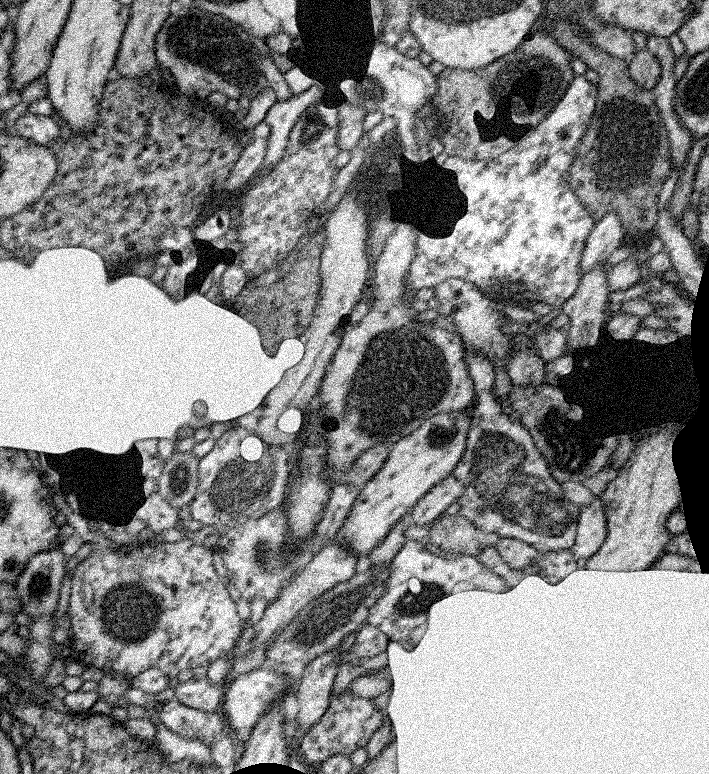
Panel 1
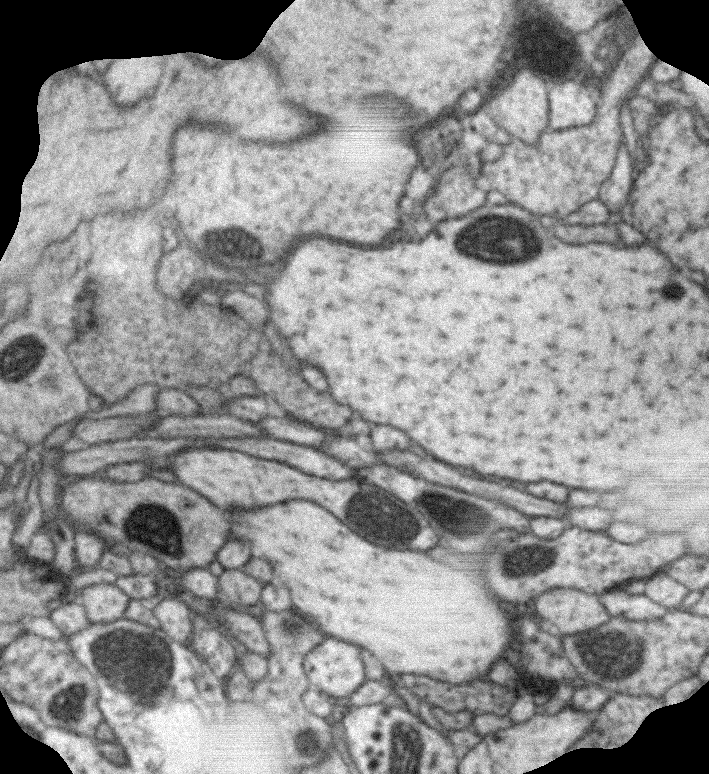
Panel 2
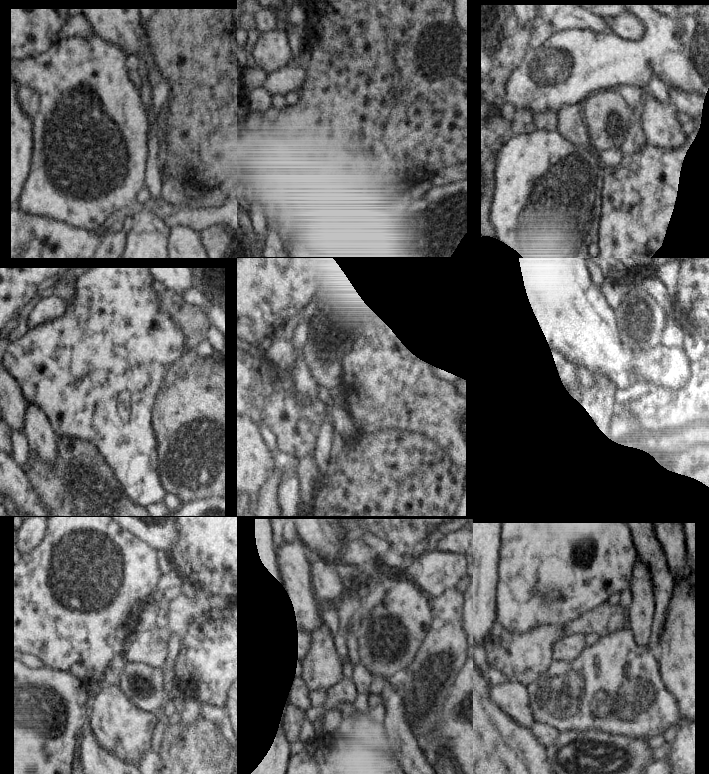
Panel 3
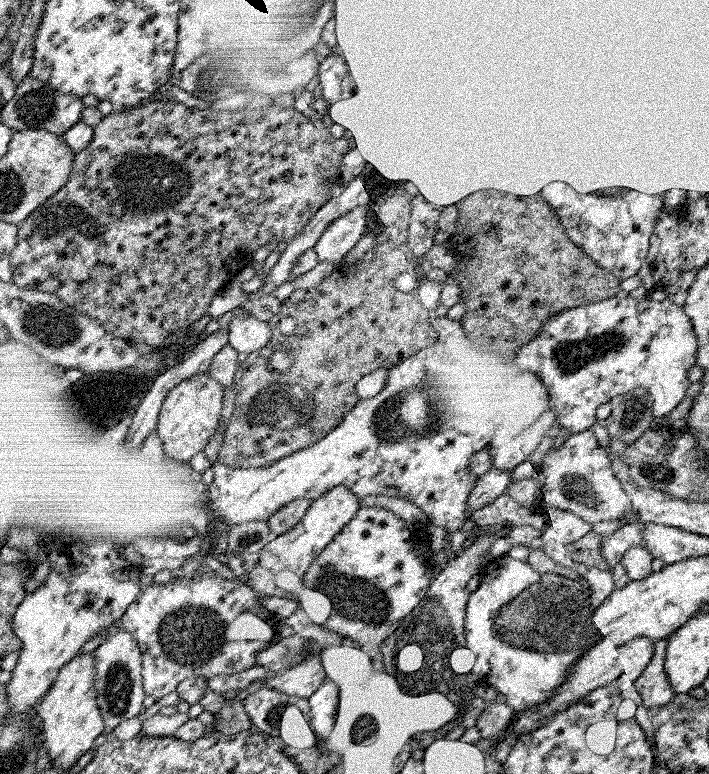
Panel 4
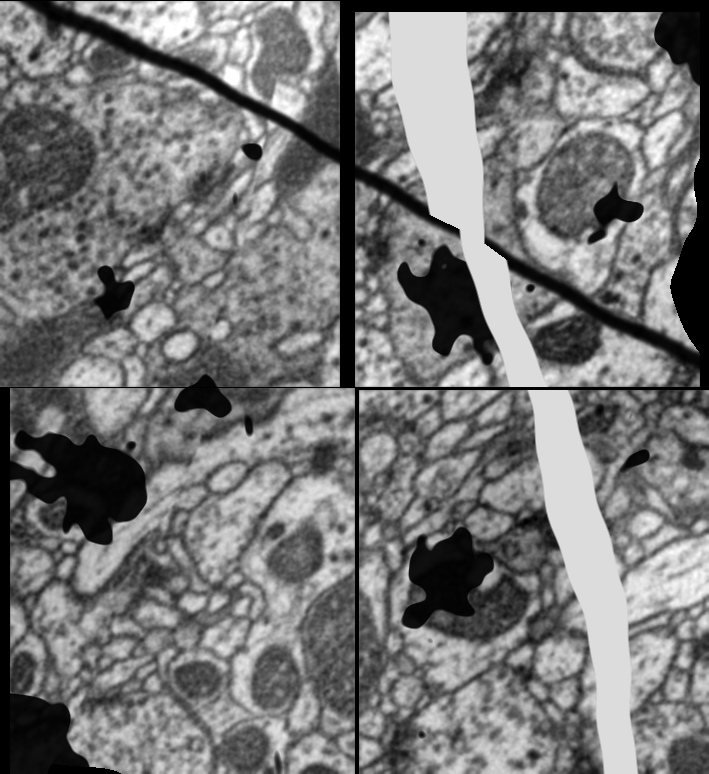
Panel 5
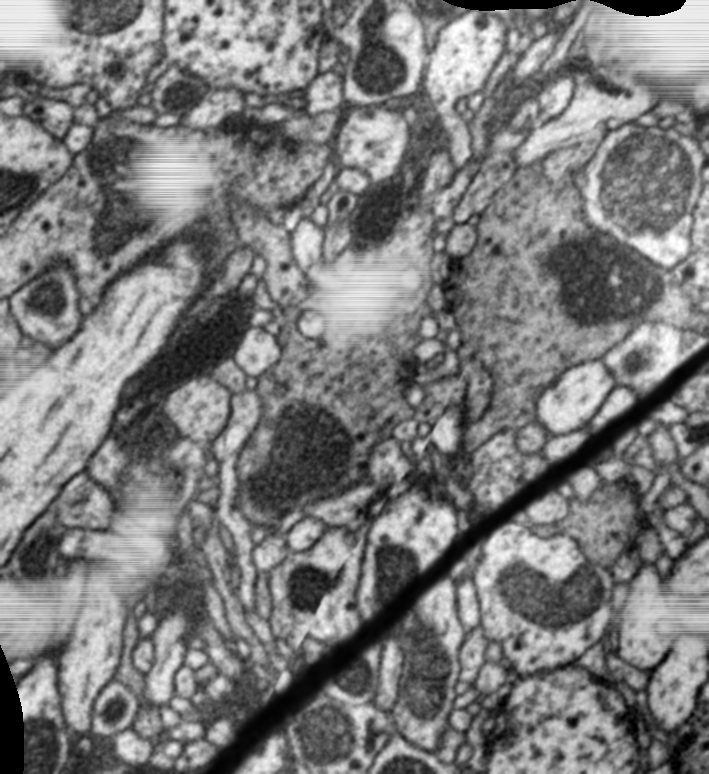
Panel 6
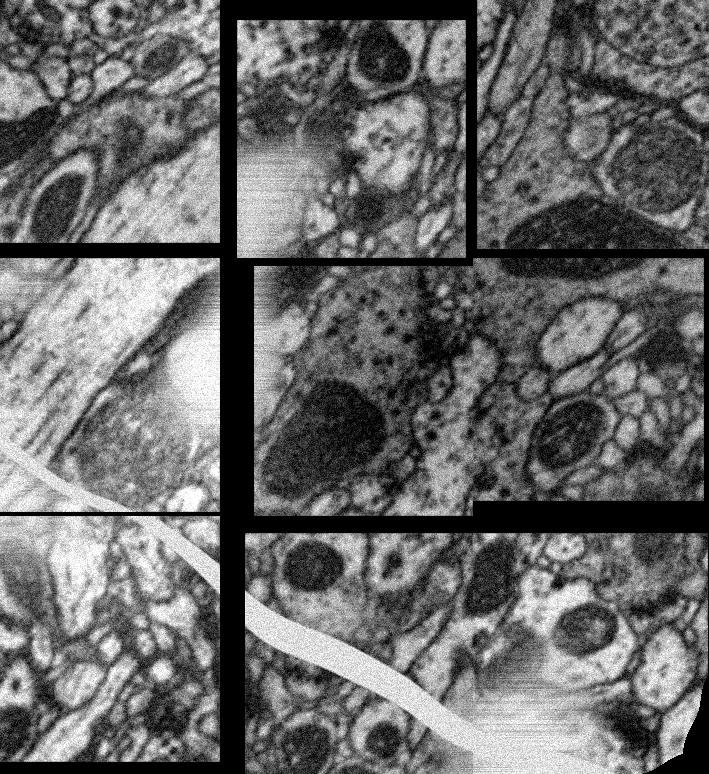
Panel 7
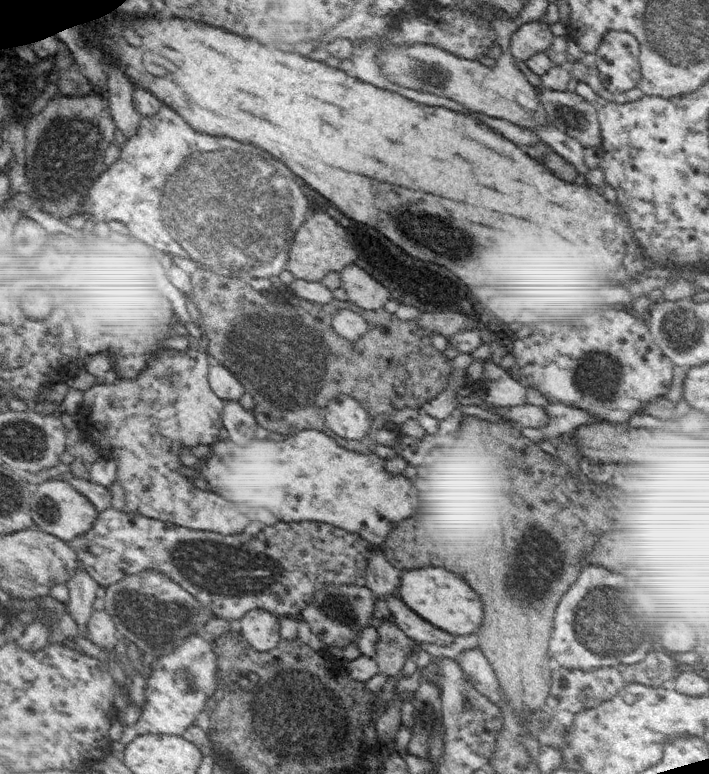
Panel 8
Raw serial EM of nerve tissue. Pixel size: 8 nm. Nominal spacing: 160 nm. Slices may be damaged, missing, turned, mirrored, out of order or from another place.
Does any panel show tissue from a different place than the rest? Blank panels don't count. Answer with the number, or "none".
2

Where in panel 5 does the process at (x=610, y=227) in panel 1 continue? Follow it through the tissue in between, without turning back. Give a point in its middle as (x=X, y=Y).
(x=658, y=140)

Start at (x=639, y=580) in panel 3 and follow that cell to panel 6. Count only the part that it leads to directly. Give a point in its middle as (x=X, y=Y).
(x=424, y=617)

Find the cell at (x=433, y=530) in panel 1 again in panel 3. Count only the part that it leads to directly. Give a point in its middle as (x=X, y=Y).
(x=605, y=618)

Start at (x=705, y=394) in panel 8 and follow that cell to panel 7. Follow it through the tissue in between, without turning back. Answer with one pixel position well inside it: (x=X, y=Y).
(x=461, y=45)

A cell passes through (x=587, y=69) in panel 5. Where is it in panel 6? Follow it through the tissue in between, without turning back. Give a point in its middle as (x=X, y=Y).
(x=594, y=112)

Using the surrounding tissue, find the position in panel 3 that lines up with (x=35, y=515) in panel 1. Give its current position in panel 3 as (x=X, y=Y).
(x=223, y=564)

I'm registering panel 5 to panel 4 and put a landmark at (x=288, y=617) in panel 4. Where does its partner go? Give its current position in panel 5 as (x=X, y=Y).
(x=208, y=577)

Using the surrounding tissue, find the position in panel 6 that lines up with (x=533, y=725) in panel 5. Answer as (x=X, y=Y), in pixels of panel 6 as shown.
(x=614, y=710)

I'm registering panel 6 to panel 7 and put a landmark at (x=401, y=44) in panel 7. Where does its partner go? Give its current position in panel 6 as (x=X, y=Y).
(x=402, y=53)

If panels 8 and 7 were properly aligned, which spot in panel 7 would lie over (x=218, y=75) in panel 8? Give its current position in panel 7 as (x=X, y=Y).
(x=5, y=419)

